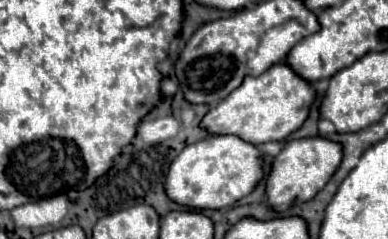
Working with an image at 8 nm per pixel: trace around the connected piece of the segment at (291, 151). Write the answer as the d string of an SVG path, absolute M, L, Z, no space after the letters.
M304 137L304 139L288 141L286 147L276 155L272 163L272 171L268 175L268 183L266 183L268 203L276 211L286 211L288 205L312 199L318 191L322 191L322 187L326 187L326 183L338 169L340 161L342 161L342 145L330 139Z

